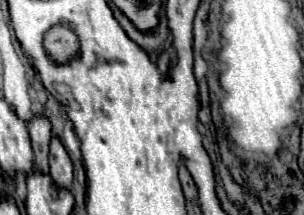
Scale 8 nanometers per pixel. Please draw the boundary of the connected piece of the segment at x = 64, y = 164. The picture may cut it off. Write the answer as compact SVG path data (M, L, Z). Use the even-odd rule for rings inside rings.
M52 136L52 142L50 142L50 176L62 188L72 186L72 178L74 178L72 176L72 162L70 162L70 156L64 150L58 136Z

